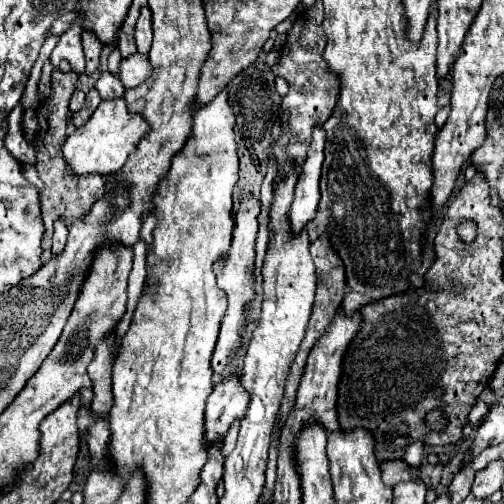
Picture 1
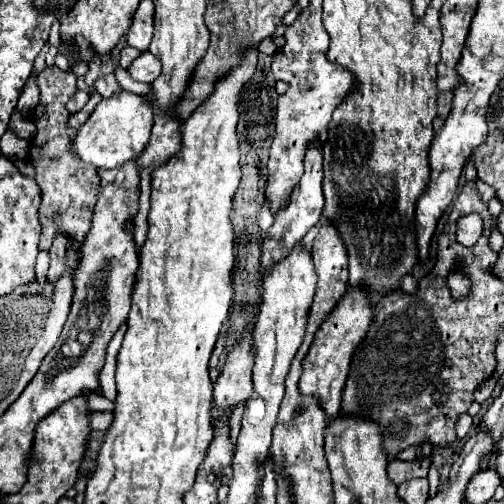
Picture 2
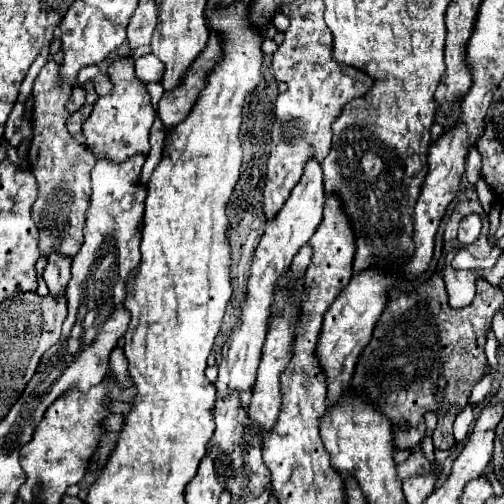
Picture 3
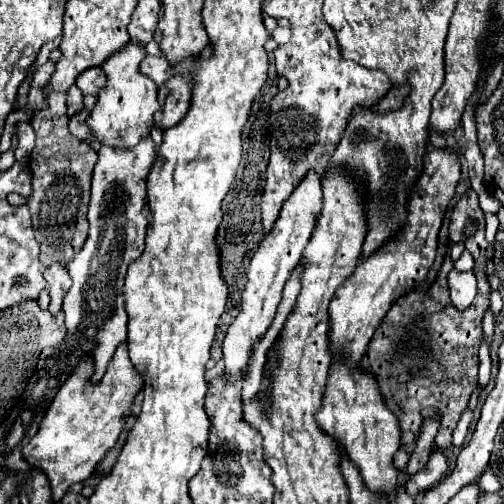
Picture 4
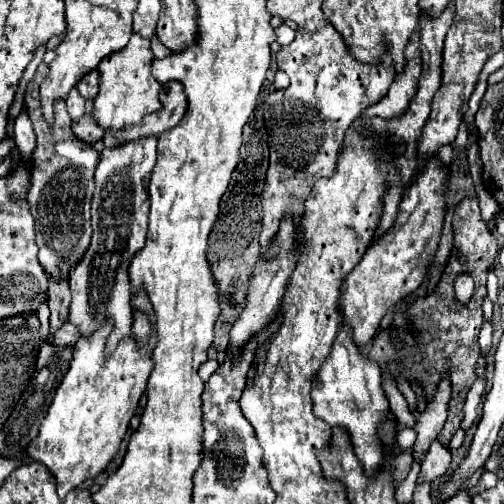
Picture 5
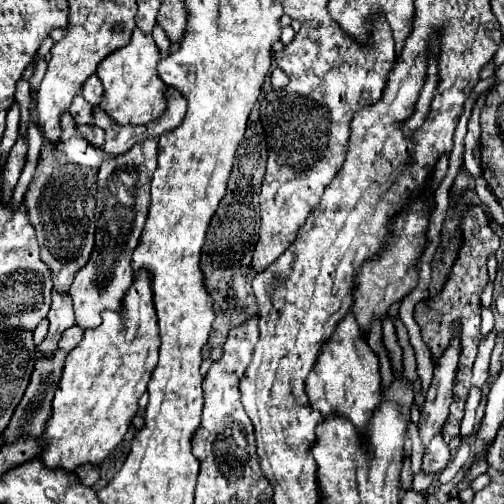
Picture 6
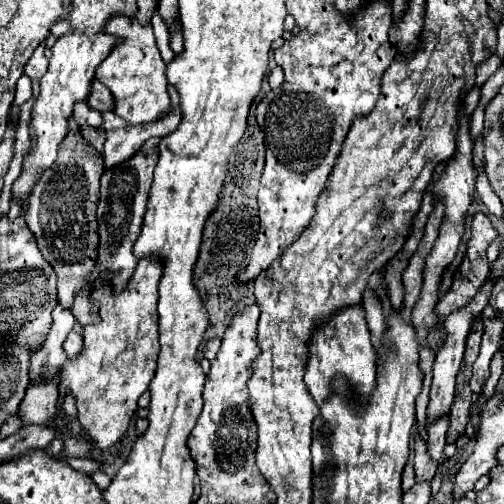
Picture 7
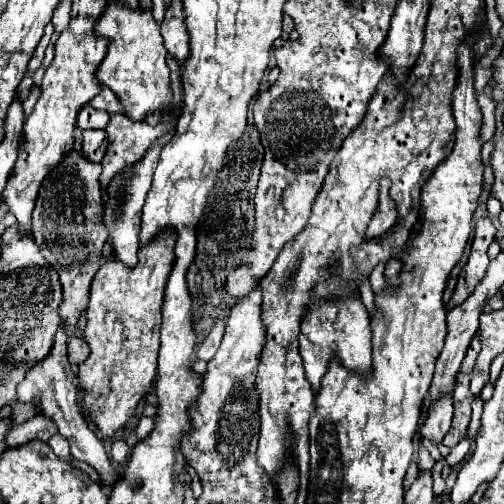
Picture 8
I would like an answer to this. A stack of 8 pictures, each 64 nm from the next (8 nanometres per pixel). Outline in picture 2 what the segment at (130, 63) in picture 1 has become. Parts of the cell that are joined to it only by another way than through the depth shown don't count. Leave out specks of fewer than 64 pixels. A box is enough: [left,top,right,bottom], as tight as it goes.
[128,52,160,84]

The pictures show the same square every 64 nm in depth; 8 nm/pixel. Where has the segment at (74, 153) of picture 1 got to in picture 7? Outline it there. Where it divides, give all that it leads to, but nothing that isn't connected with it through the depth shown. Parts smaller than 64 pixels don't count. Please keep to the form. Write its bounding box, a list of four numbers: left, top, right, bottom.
[96,16,170,124]

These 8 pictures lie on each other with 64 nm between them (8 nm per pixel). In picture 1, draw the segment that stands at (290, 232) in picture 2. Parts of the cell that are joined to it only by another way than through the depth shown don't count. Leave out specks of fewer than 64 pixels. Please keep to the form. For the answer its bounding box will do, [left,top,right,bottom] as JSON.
[290,126,326,232]

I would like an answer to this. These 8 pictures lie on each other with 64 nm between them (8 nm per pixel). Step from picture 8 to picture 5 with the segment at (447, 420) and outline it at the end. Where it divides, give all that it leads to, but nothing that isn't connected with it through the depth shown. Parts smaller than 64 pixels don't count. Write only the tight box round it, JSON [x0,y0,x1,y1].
[418,442,450,484]

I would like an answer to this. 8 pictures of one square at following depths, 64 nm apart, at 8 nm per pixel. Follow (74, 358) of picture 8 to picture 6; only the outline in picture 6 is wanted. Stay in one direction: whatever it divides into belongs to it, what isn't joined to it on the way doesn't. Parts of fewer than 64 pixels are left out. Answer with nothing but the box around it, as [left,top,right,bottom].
[60,326,84,352]

